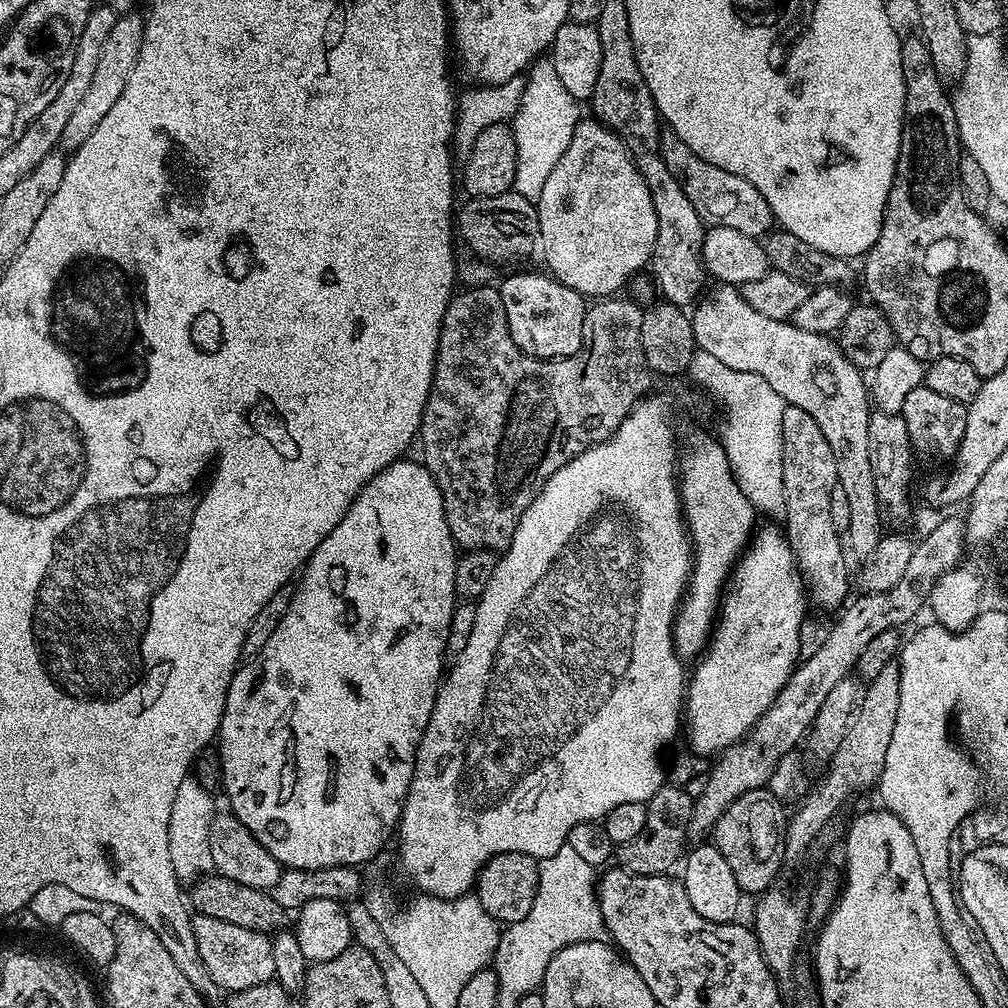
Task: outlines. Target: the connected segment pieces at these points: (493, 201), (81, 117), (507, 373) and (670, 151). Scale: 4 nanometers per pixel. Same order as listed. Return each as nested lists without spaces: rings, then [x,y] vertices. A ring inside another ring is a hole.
[[[514,190],[503,192],[497,196],[477,196],[465,199],[465,204],[458,208],[458,236],[468,243],[468,248],[473,257],[484,262],[492,260],[516,260],[519,256],[528,256],[532,251],[537,251],[540,238],[540,223],[533,201],[525,196],[520,196]]]
[[[129,10],[117,15],[114,22],[114,30],[106,37],[106,42],[102,42],[102,54],[98,54],[98,66],[94,69],[94,79],[90,82],[90,87],[86,90],[86,95],[80,99],[79,105],[72,111],[70,123],[66,130],[62,130],[60,148],[64,150],[75,150],[94,134],[94,126],[106,118],[106,114],[122,98],[122,89],[126,87],[126,78],[130,78],[130,70],[134,70],[134,62],[138,58],[138,50],[142,50],[144,41],[144,21],[143,15],[139,16],[139,11]]]
[[[477,285],[465,289],[466,292],[457,291],[451,302],[446,306],[446,314],[442,318],[440,337],[436,347],[436,365],[432,371],[432,385],[430,394],[426,398],[426,410],[422,414],[418,444],[424,447],[422,463],[430,470],[438,490],[442,494],[446,522],[450,526],[452,539],[461,549],[487,548],[489,552],[499,553],[507,548],[512,540],[514,530],[522,518],[522,514],[534,502],[534,498],[546,486],[546,482],[566,462],[570,462],[578,454],[582,454],[587,448],[593,448],[607,440],[618,426],[626,419],[628,413],[636,406],[636,401],[641,399],[649,391],[648,378],[650,371],[644,360],[640,331],[644,312],[641,305],[631,298],[604,298],[599,302],[587,305],[584,313],[584,325],[582,326],[582,346],[574,355],[564,356],[561,360],[540,360],[536,356],[526,355],[514,342],[514,338],[508,329],[506,322],[506,310],[500,297],[500,291],[493,285]]]
[[[671,130],[660,133],[660,153],[662,162],[666,162],[666,170],[674,174],[678,186],[682,186],[682,194],[690,198],[690,206],[698,210],[701,220],[708,226],[730,226],[730,230],[739,230],[741,234],[763,238],[773,231],[774,221],[770,206],[766,206],[766,198],[746,182],[746,178],[738,178],[738,174],[730,174],[730,170],[722,170],[694,154],[678,134]]]

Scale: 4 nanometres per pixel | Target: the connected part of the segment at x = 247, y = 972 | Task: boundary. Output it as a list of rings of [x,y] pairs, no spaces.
[[[193,915],[194,942],[198,942],[198,954],[214,982],[229,993],[241,992],[250,986],[269,983],[275,977],[274,953],[271,939],[263,932],[234,926],[220,918]]]

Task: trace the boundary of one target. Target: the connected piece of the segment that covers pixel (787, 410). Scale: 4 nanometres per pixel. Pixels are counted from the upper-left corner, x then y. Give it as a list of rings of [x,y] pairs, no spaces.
[[[785,406],[782,410],[782,528],[788,537],[797,569],[806,585],[806,596],[820,608],[836,608],[849,599],[848,572],[844,569],[845,545],[829,515],[830,490],[836,483],[834,455],[815,419],[806,411]]]

